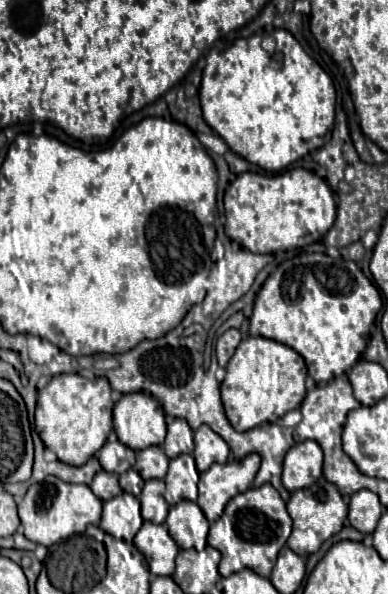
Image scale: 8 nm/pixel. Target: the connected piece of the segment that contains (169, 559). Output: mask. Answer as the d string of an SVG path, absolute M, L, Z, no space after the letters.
M144 521L134 537L134 547L144 555L152 575L170 577L174 573L174 559L180 551L176 541L168 535L164 525Z

